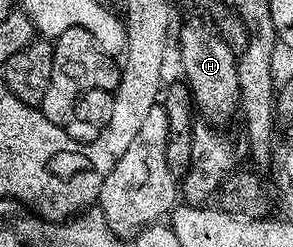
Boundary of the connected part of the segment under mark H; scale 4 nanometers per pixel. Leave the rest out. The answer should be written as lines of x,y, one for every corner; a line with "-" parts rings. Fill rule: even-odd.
198,16
189,17
178,36
180,62
185,74
193,105
199,112
208,116
216,124
228,121
239,111
240,85
238,84
237,55
222,40
219,31
205,19

